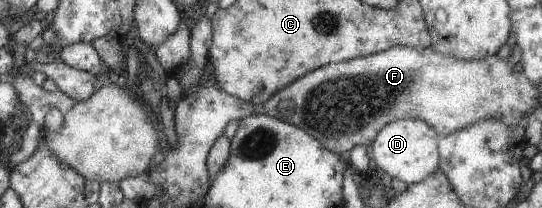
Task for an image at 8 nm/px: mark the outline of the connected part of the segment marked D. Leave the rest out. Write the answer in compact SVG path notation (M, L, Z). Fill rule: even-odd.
M400 118L386 124L371 141L370 157L375 165L391 178L408 184L421 182L439 164L437 141L440 136L424 121L416 118Z

